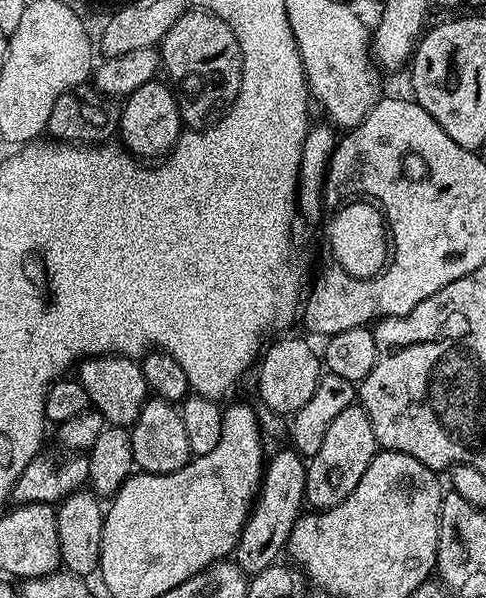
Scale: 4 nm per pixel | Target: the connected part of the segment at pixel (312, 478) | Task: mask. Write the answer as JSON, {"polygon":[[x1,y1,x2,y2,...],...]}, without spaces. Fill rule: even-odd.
{"polygon":[[354,402,347,406,347,410,336,416,331,421,331,427,327,429,327,435,323,437,323,446,314,456,308,457,305,469,305,504,313,510,324,510,339,506,359,486,359,478,367,466,378,454,375,430,371,430,371,418,362,410,360,403]]}

